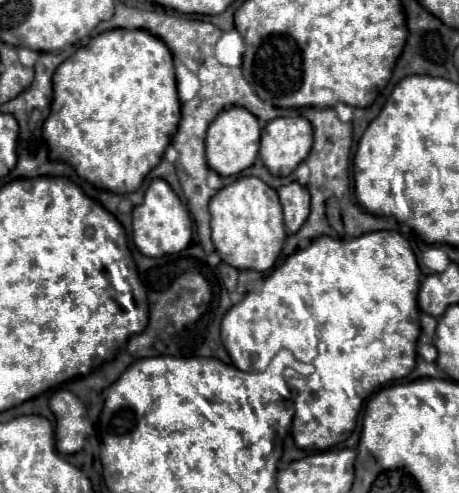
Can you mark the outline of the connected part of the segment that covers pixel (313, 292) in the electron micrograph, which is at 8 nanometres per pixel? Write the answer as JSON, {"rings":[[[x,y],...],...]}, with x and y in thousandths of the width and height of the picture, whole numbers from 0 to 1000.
{"rings":[[[815,469],[815,473],[797,473],[771,485],[723,485],[723,481],[693,481],[684,485],[667,505],[654,505],[645,513],[636,513],[619,538],[601,542],[575,570],[566,590],[549,590],[536,594],[536,602],[510,619],[484,647],[484,696],[492,704],[492,712],[505,724],[505,736],[527,748],[527,753],[575,753],[584,744],[584,736],[597,728],[597,720],[619,704],[632,708],[641,716],[641,724],[658,736],[680,736],[684,740],[684,757],[675,765],[658,765],[649,757],[627,757],[627,785],[636,793],[636,809],[645,822],[645,842],[641,842],[641,862],[636,862],[636,882],[641,895],[654,911],[671,911],[671,915],[702,915],[702,911],[719,911],[745,895],[754,895],[767,878],[767,870],[776,866],[776,846],[780,834],[793,817],[793,809],[815,793],[828,789],[832,781],[850,777],[850,773],[867,773],[880,769],[902,744],[906,744],[906,692],[915,680],[915,631],[911,631],[911,615],[906,615],[906,594],[915,586],[915,542],[906,529],[906,517],[898,513],[889,489],[880,485],[880,493],[867,485],[867,477],[858,477],[854,469]]]}

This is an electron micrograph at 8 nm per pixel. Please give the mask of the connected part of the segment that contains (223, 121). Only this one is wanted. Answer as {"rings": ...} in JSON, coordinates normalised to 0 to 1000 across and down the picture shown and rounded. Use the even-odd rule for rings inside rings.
{"rings":[[[501,217],[484,225],[453,258],[449,270],[449,327],[453,339],[466,343],[475,355],[519,355],[540,343],[562,318],[562,241],[532,217]]]}

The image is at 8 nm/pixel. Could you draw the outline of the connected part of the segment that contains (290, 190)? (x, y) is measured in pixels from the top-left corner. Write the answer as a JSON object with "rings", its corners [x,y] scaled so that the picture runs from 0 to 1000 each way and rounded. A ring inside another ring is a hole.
{"rings":[[[632,371],[606,383],[610,412],[619,424],[619,456],[632,473],[645,473],[671,444],[675,432],[675,391],[654,371]]]}

